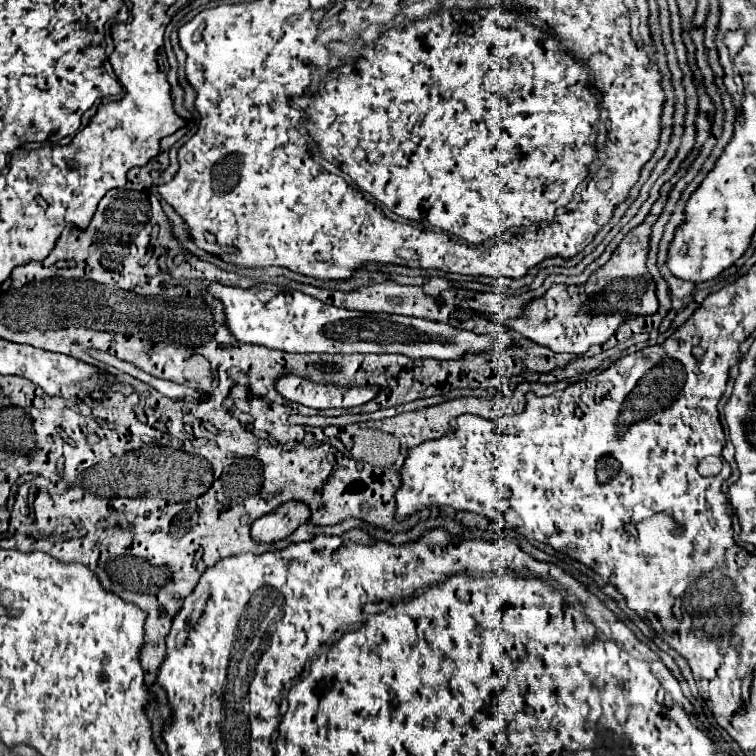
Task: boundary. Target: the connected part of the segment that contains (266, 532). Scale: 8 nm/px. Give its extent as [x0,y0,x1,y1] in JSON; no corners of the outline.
[251,502,309,544]

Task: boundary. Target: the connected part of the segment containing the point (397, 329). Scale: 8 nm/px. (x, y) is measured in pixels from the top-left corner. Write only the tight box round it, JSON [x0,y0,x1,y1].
[201,282,495,360]

